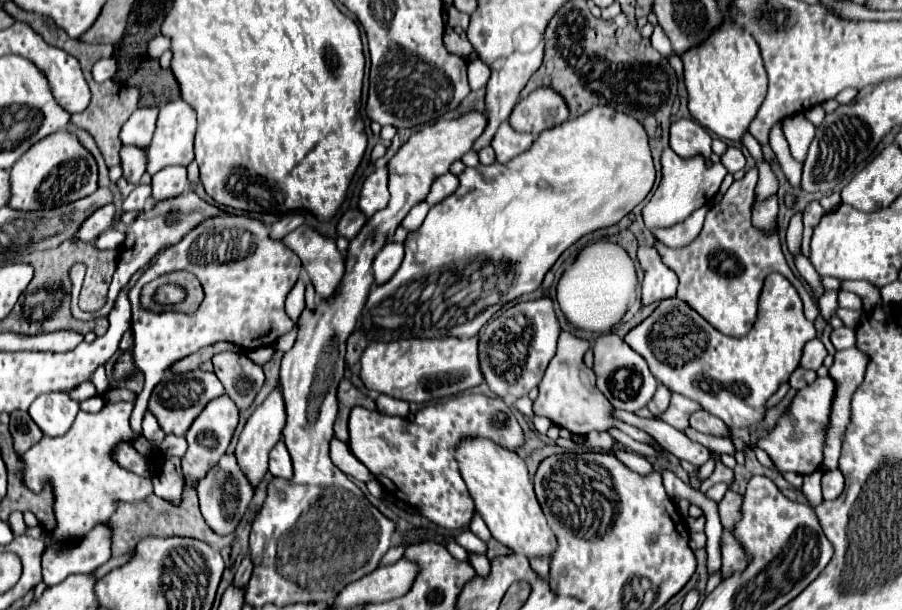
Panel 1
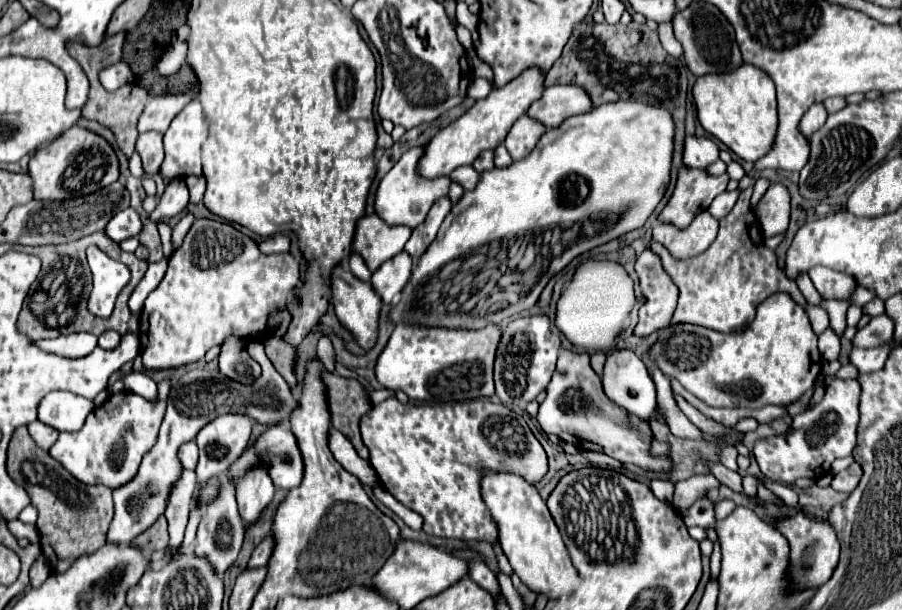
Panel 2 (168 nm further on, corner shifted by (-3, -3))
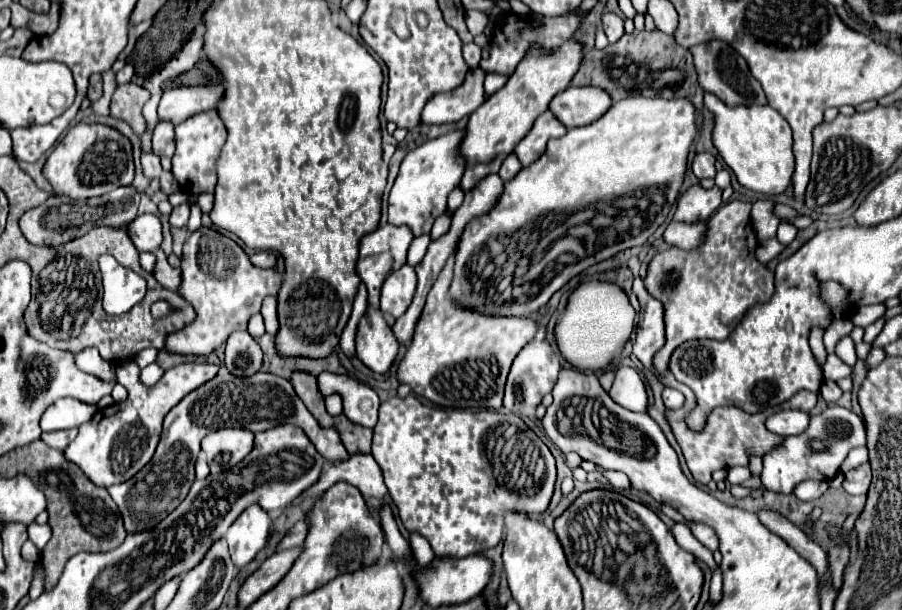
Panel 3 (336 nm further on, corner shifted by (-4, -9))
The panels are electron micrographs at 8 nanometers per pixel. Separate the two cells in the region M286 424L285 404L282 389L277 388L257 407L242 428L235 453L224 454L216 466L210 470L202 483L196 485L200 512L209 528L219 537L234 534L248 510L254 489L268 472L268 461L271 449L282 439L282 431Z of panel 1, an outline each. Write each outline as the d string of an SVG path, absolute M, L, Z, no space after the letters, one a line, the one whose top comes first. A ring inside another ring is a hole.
M277 388L269 394L268 398L248 418L235 448L235 457L239 469L243 472L244 477L247 478L248 485L252 486L252 489L259 487L259 483L265 478L265 474L268 472L271 449L275 447L276 442L283 438L282 431L285 424L286 412L282 389Z
M235 453L224 454L216 463L216 466L207 474L207 477L202 480L202 483L196 485L195 489L200 512L213 533L218 534L219 537L234 534L254 496L254 489L248 485L247 478L239 469Z

